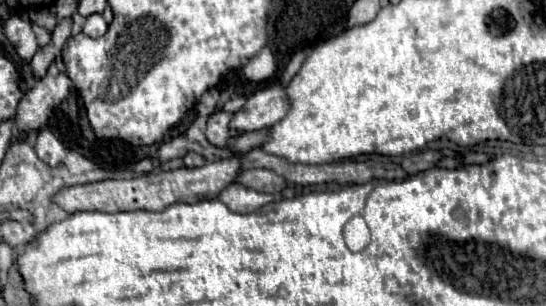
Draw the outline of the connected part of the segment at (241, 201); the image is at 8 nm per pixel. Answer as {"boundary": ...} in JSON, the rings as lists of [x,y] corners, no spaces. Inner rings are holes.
{"boundary":[[[231,184],[219,194],[219,200],[229,210],[239,212],[239,214],[247,214],[247,212],[255,212],[257,208],[261,208],[265,204],[271,204],[275,198],[273,198],[273,194],[263,194],[263,192],[251,190],[243,184]]]}

